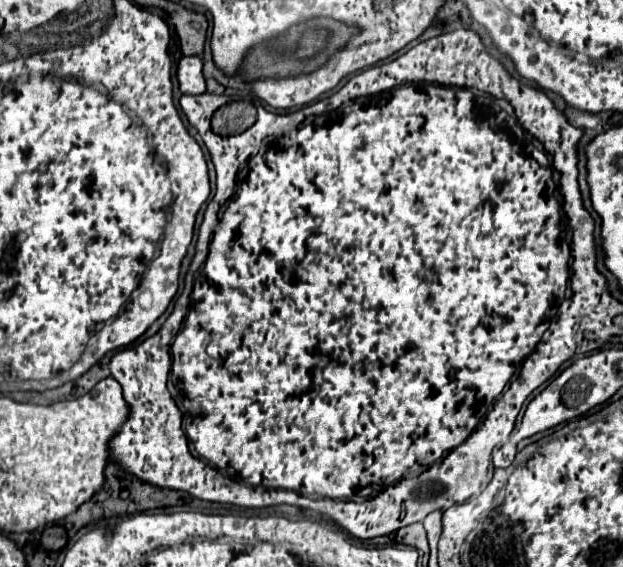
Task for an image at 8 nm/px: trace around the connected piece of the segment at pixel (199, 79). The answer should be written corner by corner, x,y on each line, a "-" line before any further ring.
182,56
176,76
180,82
180,92
184,94
206,92
206,84
202,76
202,60
198,56

